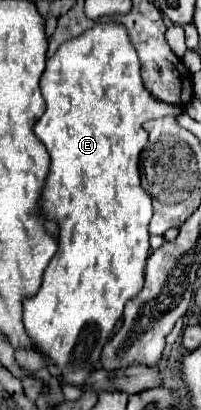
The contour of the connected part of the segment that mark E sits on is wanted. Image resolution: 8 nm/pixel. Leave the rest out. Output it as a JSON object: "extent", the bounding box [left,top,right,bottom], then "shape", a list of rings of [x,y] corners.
{"extent":[23,23,183,385],"shape":[[[97,23],[95,27],[87,29],[79,37],[73,37],[71,41],[65,41],[63,45],[59,45],[55,55],[51,59],[47,59],[47,69],[41,77],[41,93],[45,97],[47,109],[35,125],[35,135],[43,141],[43,145],[47,147],[47,151],[51,155],[51,171],[49,171],[49,177],[47,177],[47,185],[45,185],[45,191],[43,191],[41,205],[43,205],[45,217],[59,223],[61,233],[59,233],[59,249],[57,249],[55,257],[51,259],[51,265],[47,267],[47,271],[43,275],[41,289],[37,291],[37,295],[23,301],[23,323],[25,323],[27,335],[37,343],[41,353],[47,355],[49,361],[63,371],[63,383],[67,383],[67,385],[83,385],[83,381],[91,375],[93,365],[101,357],[103,345],[109,341],[117,321],[123,315],[125,303],[135,293],[139,293],[139,289],[143,287],[143,271],[145,271],[147,251],[149,251],[147,227],[149,227],[149,221],[151,221],[151,197],[143,191],[141,179],[139,179],[139,153],[147,145],[147,131],[143,129],[143,123],[147,119],[157,119],[157,117],[163,117],[163,115],[177,117],[183,109],[179,109],[179,105],[167,105],[163,101],[159,103],[155,97],[151,97],[151,93],[147,93],[147,89],[141,83],[139,69],[141,69],[141,63],[139,63],[135,47],[129,41],[127,29],[121,23]]]}

